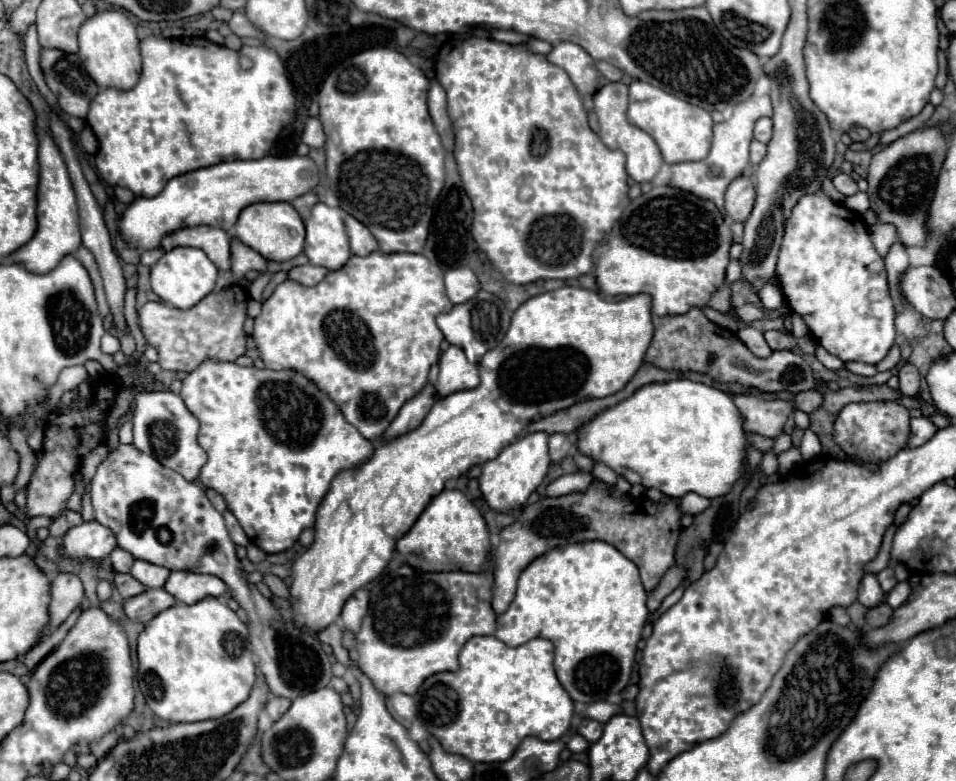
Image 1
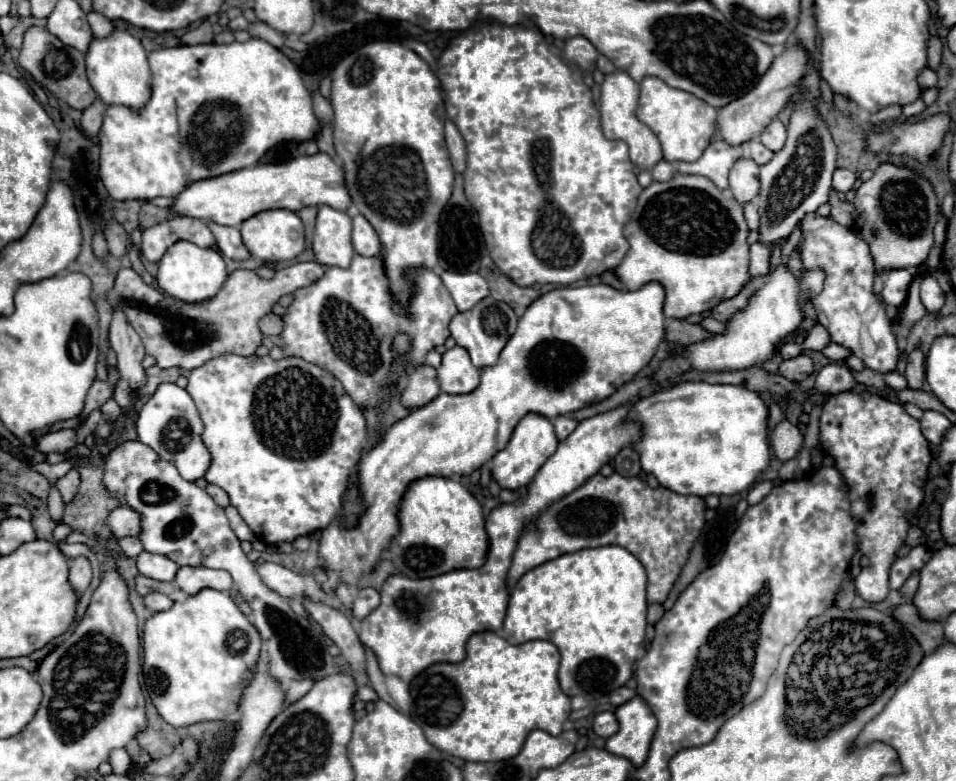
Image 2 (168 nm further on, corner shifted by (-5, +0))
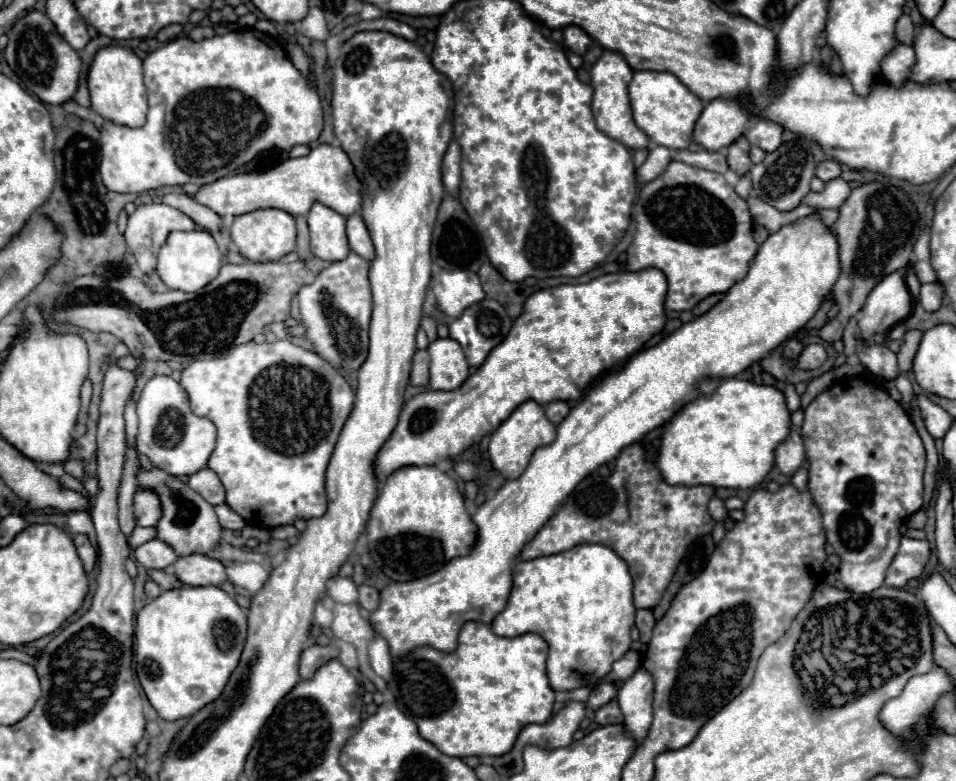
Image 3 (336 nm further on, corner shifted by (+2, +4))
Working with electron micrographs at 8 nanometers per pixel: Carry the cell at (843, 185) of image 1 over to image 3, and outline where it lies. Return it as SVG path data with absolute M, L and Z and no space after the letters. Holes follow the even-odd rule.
M824 160L818 164L816 168L816 176L822 180L822 182L830 182L834 178L838 178L842 174L842 168L836 160Z

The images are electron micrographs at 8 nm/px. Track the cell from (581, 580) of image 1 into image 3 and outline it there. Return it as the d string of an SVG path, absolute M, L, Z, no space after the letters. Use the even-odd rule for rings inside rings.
M580 544L572 550L534 558L528 562L516 562L514 570L514 586L508 598L504 612L500 612L492 622L492 632L496 636L520 636L526 632L540 634L550 650L548 650L548 680L554 690L576 690L582 686L594 688L600 684L612 670L612 664L620 660L632 640L630 630L634 626L634 600L632 600L632 576L628 572L628 564L608 546L604 544Z

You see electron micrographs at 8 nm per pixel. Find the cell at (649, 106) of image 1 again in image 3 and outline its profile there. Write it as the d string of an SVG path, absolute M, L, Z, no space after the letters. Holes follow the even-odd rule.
M650 70L634 72L628 90L634 122L652 140L652 144L660 144L672 150L686 150L690 146L692 130L704 110L704 102L696 98L696 94L692 94L674 74Z

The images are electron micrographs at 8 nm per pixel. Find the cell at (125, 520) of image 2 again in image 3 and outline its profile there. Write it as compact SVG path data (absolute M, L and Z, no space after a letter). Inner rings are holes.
M140 490L134 494L134 518L138 526L156 526L160 520L160 502L154 492Z

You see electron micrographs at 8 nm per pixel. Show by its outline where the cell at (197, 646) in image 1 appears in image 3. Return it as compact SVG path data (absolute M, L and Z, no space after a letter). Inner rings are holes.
M182 586L168 590L146 604L136 616L136 672L144 694L164 720L190 718L206 704L214 702L234 668L238 666L246 642L246 612L218 586Z

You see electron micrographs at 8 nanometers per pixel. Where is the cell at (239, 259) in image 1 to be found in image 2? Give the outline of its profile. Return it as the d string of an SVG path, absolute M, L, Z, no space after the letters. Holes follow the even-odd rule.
M207 222L207 226L213 232L213 236L217 240L217 246L219 246L219 252L223 256L229 256L229 258L235 258L235 260L249 258L247 248L239 240L239 228L221 226L221 224L215 224L215 222Z

